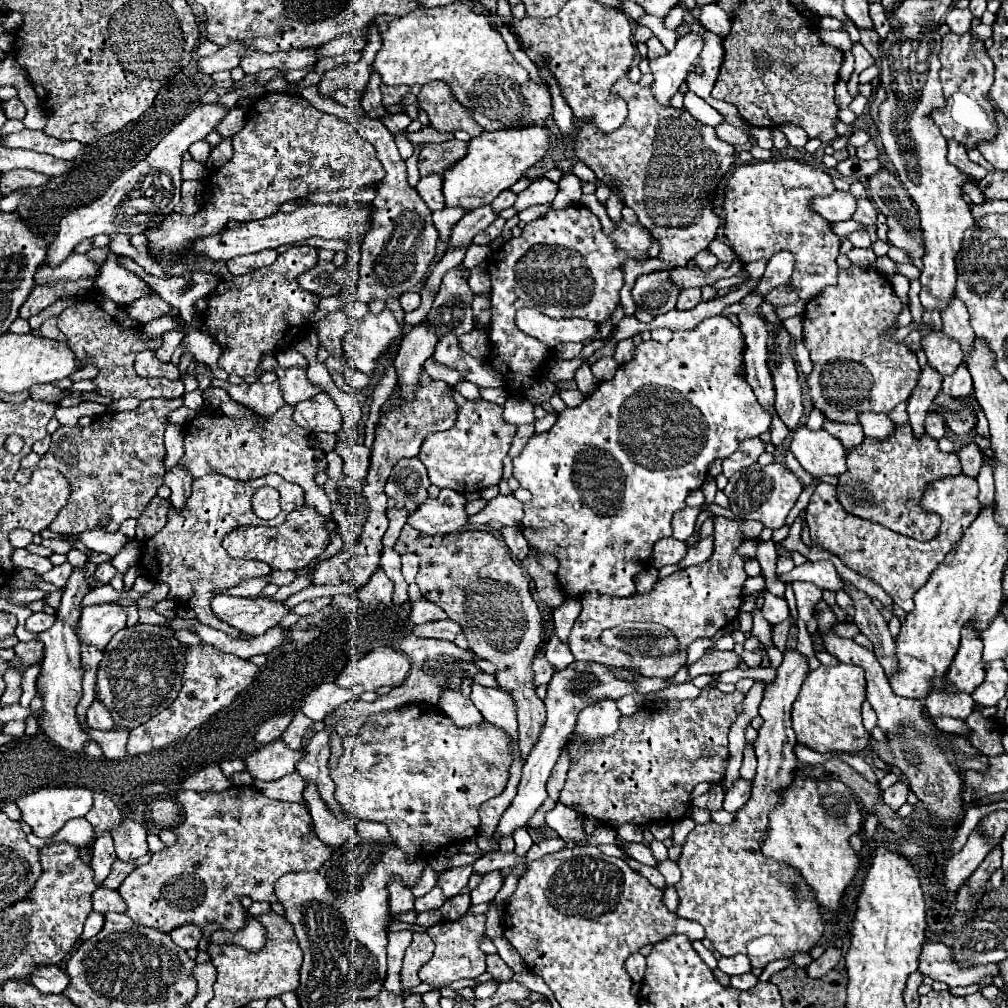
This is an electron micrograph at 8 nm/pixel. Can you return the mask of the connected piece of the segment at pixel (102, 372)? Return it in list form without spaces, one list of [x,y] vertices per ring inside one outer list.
[[[91,292],[89,296],[83,298],[83,302],[79,302],[73,308],[63,310],[57,316],[57,328],[67,336],[69,346],[73,346],[73,352],[77,362],[81,362],[81,366],[93,364],[99,368],[99,374],[95,376],[95,386],[97,392],[101,396],[109,396],[109,398],[127,398],[133,396],[137,400],[147,400],[147,398],[179,398],[183,396],[183,382],[178,380],[167,380],[165,378],[147,379],[137,376],[133,372],[133,360],[135,354],[141,350],[157,350],[161,346],[161,340],[155,338],[151,342],[145,342],[141,338],[141,332],[135,330],[139,328],[139,324],[135,320],[131,320],[127,316],[127,308],[121,308],[117,304],[113,304],[111,300],[101,300],[101,296],[97,296],[97,292]]]

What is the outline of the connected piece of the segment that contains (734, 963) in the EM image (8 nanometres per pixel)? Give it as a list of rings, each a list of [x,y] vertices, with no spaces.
[[[735,954],[735,956],[729,956],[729,958],[721,958],[717,962],[717,968],[723,970],[725,974],[729,974],[729,976],[751,972],[751,964],[749,964],[745,954]]]

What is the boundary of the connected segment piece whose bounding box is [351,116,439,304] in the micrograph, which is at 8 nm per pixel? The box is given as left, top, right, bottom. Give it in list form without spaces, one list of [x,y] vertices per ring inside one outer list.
[[[361,116],[355,120],[355,128],[359,130],[361,138],[369,140],[375,146],[377,158],[387,170],[387,176],[377,184],[377,196],[373,200],[377,216],[373,216],[373,232],[369,232],[369,236],[365,236],[361,244],[359,284],[351,298],[365,304],[377,298],[399,300],[405,292],[415,290],[417,284],[427,276],[429,264],[435,258],[435,246],[439,236],[431,222],[431,210],[421,200],[421,196],[407,184],[405,162],[399,156],[393,136],[385,128],[385,124],[381,120]]]

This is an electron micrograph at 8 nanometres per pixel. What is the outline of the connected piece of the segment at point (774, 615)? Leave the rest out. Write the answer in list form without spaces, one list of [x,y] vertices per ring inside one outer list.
[[[763,590],[763,616],[769,624],[779,624],[783,620],[789,618],[789,606],[787,606],[787,600],[785,598],[779,598],[779,596],[773,596],[771,592]]]

